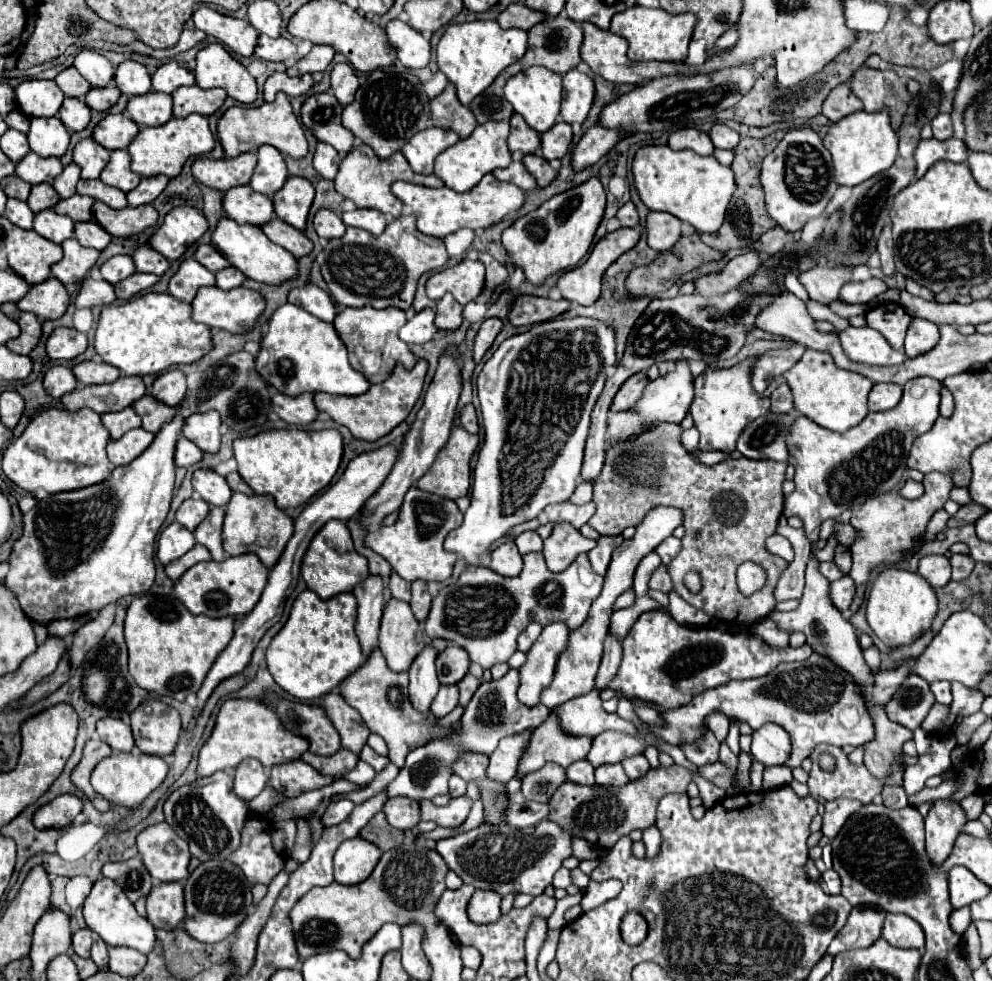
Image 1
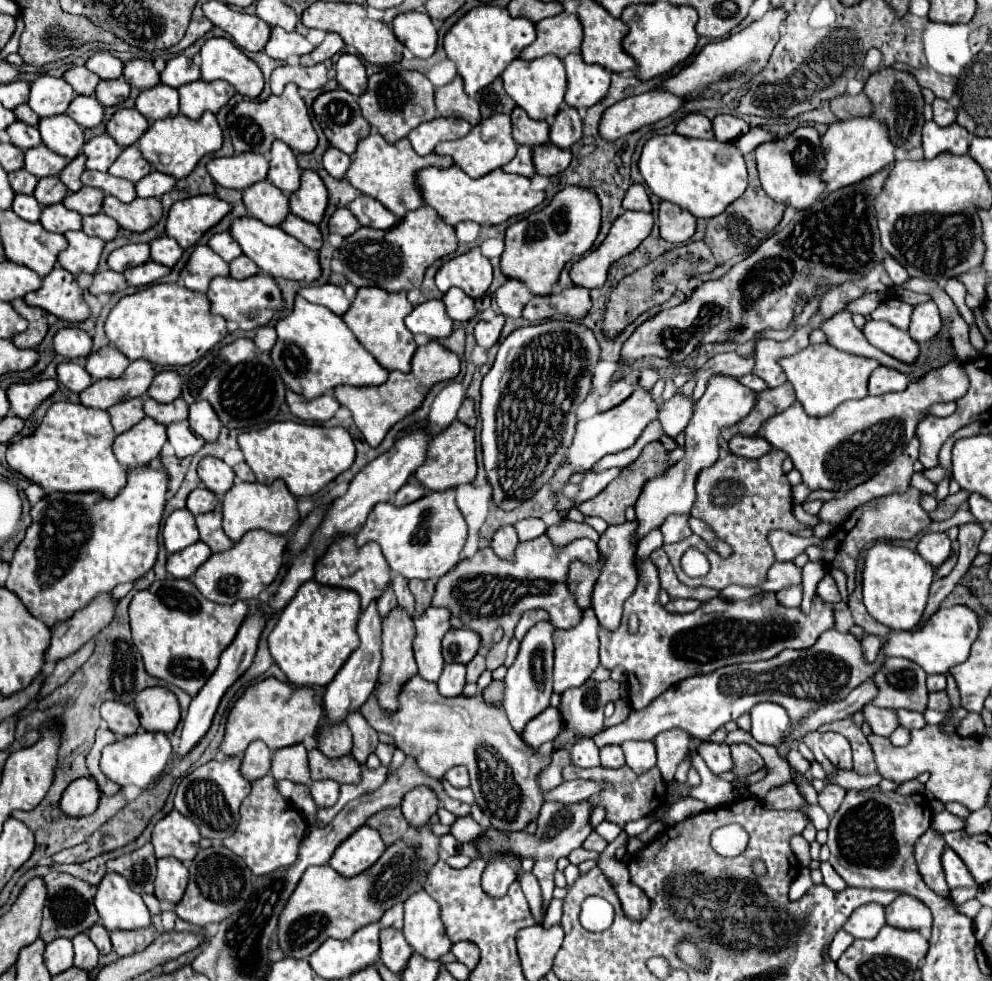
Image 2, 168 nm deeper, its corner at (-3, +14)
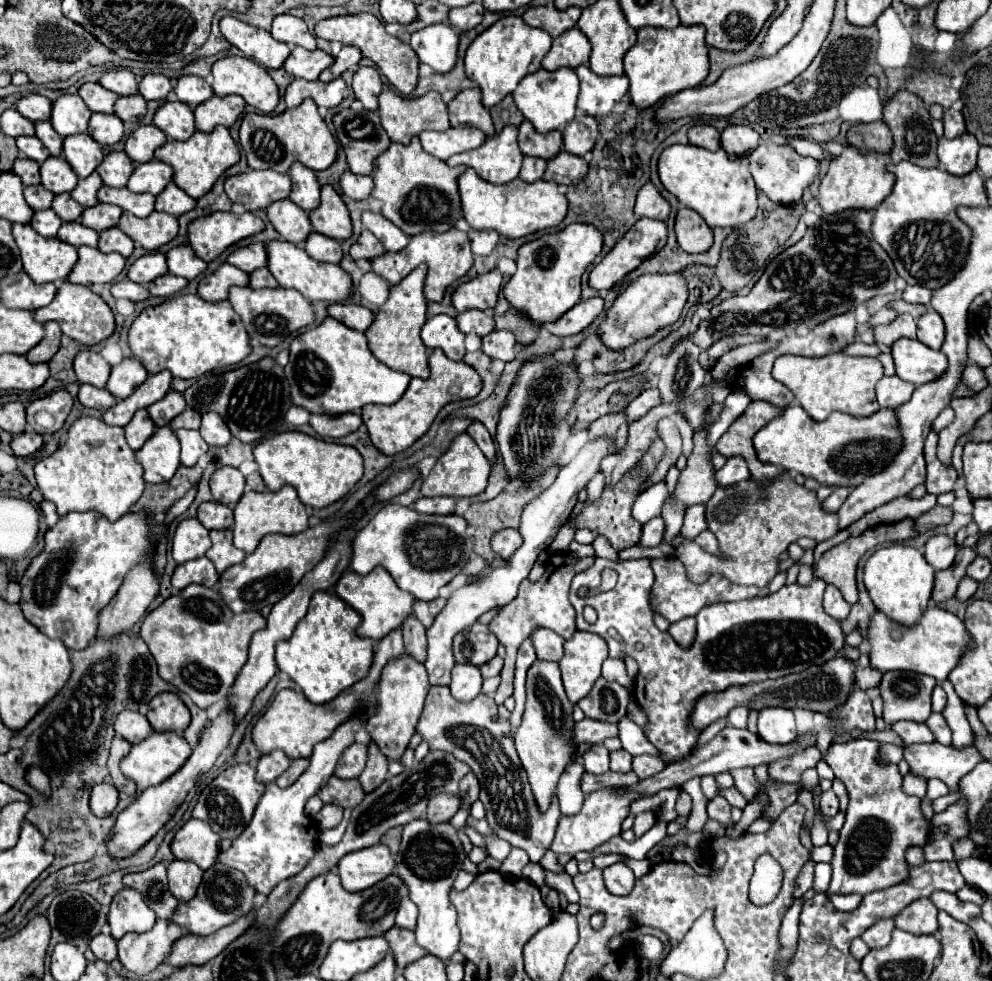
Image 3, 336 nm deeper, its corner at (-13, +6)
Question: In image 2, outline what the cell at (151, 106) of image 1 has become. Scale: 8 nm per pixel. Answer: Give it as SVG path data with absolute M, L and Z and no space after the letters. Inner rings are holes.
M156 84L154 88L140 92L140 96L136 98L136 110L144 114L150 122L176 116L180 112L178 110L178 92L170 86Z

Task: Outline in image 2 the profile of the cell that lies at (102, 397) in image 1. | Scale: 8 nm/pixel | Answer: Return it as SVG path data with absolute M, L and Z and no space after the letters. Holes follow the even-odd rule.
M148 360L130 362L122 378L108 378L108 380L94 380L90 388L80 394L80 402L84 406L108 410L110 406L144 396L150 382L154 378L154 366Z

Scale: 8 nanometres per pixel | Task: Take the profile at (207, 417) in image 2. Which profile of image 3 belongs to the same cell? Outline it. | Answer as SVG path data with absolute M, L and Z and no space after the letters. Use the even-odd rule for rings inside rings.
M208 412L202 416L200 434L208 442L208 446L224 446L232 438L228 426L224 424L224 420L216 412Z

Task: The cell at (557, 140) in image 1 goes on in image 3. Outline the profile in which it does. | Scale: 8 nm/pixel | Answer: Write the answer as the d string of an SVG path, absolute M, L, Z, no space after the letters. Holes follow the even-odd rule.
M578 114L564 130L564 148L570 154L584 156L592 150L598 138L598 120L592 116Z

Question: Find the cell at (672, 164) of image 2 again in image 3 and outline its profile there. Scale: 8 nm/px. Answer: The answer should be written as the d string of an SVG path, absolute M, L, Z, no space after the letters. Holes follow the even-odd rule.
M676 144L662 152L658 160L658 174L664 188L674 194L680 204L696 210L710 228L738 228L756 216L756 186L748 170L748 158L732 158L722 148L710 152L692 144Z

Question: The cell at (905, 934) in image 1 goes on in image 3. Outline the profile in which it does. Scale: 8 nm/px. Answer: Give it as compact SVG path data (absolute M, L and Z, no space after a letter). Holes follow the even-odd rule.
M920 898L906 906L896 918L896 928L910 934L934 934L938 930L938 908L930 898Z

